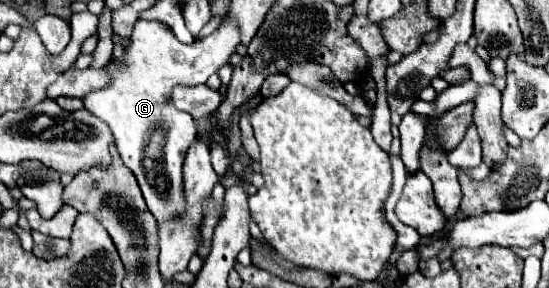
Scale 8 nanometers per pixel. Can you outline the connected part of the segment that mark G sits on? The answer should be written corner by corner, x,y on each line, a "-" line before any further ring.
140,19
140,21
136,21
130,39
132,39
132,45
126,49
124,63
110,61
106,65
112,71
110,87
102,89
102,91
88,93
84,97
84,107
90,113
94,113
98,119
108,123
110,131
114,133
118,153
120,153
124,165
136,175
150,213
156,217
158,223
164,223
168,219
176,219
176,217
182,217
186,213
182,163
184,163
184,157
186,157
190,143
196,139
196,133
198,133
194,119
188,113
180,112
172,107
172,103
168,101
170,91
174,85
202,85
202,83
206,83
210,75
214,75
222,65
228,63
228,57
236,51
238,43
240,43
240,33
238,33
234,19
228,19
216,33
204,37
202,41
194,41
190,45
184,45
174,37
172,29
166,27
164,23

